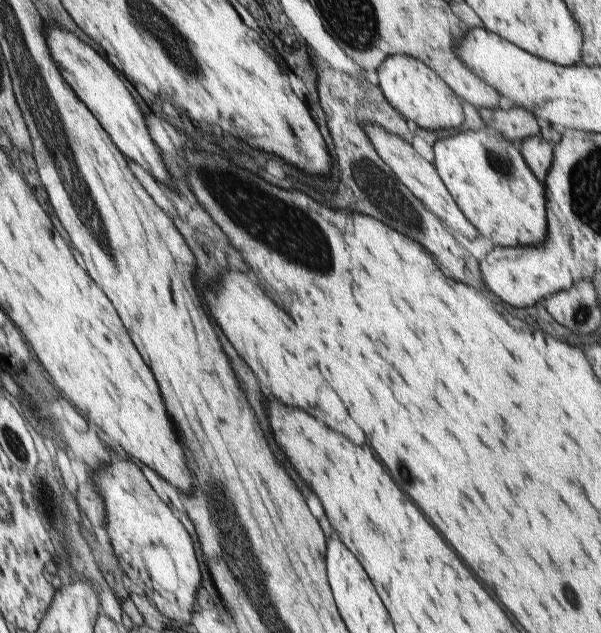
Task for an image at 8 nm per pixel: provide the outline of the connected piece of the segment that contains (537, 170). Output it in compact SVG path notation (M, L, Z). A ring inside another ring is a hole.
M541 134L524 139L518 149L523 153L524 162L532 171L532 174L545 185L545 180L552 166L553 145Z

